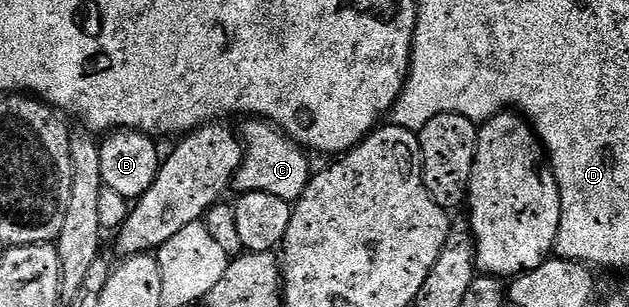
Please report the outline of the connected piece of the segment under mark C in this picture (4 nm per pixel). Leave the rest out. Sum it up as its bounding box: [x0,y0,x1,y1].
[233,121,312,204]

